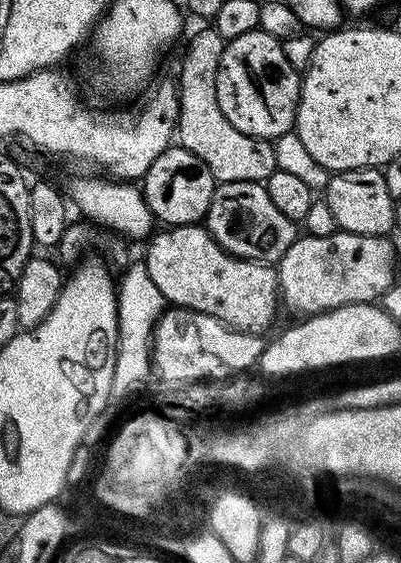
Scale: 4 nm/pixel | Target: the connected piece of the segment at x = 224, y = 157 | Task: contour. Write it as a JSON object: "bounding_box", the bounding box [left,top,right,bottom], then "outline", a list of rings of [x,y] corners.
{"bounding_box":[176,25,278,184],"outline":[[[206,25],[186,43],[182,51],[182,64],[178,67],[176,90],[178,92],[177,142],[188,153],[196,153],[218,183],[228,181],[252,181],[265,184],[268,177],[278,170],[273,142],[257,139],[248,133],[240,133],[224,113],[220,113],[220,101],[216,101],[216,77],[220,69],[220,57],[228,40],[212,26]]]}

